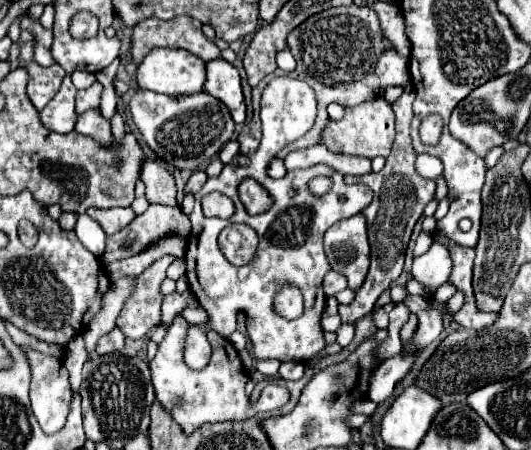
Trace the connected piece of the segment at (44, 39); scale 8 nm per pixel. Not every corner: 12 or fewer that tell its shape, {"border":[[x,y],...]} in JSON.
{"border":[[23,17],[21,29],[35,33],[35,61],[51,67],[53,33],[37,21]]}

